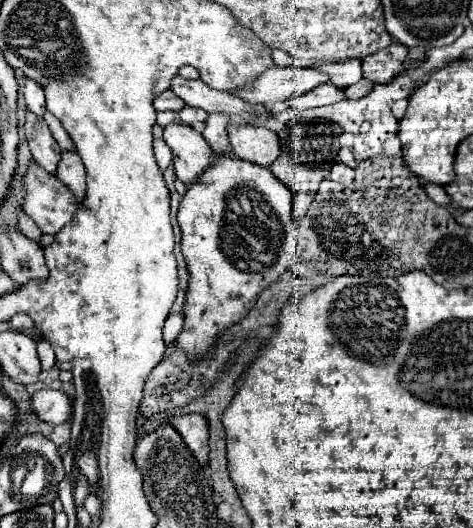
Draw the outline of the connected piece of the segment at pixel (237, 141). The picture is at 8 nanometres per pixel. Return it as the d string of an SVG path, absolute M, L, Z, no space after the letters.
M232 122L228 124L228 138L236 158L258 166L268 168L280 154L278 136L262 126Z

